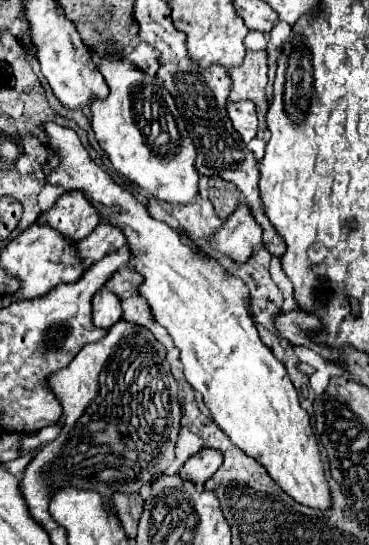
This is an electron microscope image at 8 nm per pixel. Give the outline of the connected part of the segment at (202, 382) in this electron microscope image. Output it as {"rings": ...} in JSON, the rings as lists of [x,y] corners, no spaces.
{"rings":[[[55,122],[43,124],[45,146],[59,158],[57,166],[45,164],[47,176],[43,176],[43,184],[59,186],[65,192],[83,192],[91,206],[99,212],[101,220],[119,228],[129,246],[129,266],[143,276],[137,292],[143,296],[155,316],[155,320],[167,328],[173,344],[181,352],[183,374],[185,380],[203,396],[207,410],[213,416],[213,422],[229,436],[229,440],[241,448],[245,454],[259,460],[269,476],[299,504],[311,508],[329,508],[329,486],[323,476],[323,462],[319,458],[317,440],[313,436],[309,416],[299,406],[297,390],[285,370],[285,366],[273,356],[273,352],[261,342],[259,332],[255,328],[255,320],[251,314],[251,296],[247,296],[247,286],[239,278],[231,278],[223,266],[217,264],[215,258],[203,254],[195,244],[185,244],[181,240],[181,232],[169,226],[163,220],[155,220],[149,216],[147,208],[125,188],[117,186],[109,174],[105,174],[87,154],[77,134],[71,128],[63,128]]]}

